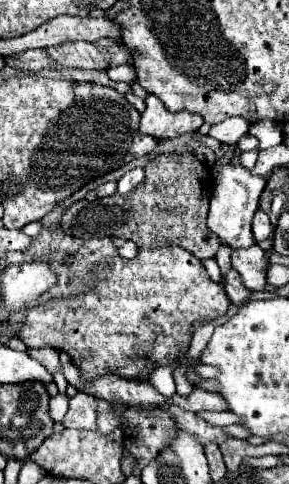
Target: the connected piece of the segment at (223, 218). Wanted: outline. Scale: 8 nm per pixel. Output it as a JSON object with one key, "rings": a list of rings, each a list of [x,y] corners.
{"rings":[[[225,164],[225,166],[219,168],[219,172],[215,176],[215,188],[213,188],[213,196],[211,196],[207,228],[215,236],[219,236],[219,242],[223,246],[229,246],[231,250],[253,246],[255,238],[253,238],[253,232],[251,232],[251,220],[253,220],[253,214],[259,208],[259,196],[263,192],[265,184],[267,184],[267,178],[253,176],[243,166]]]}

